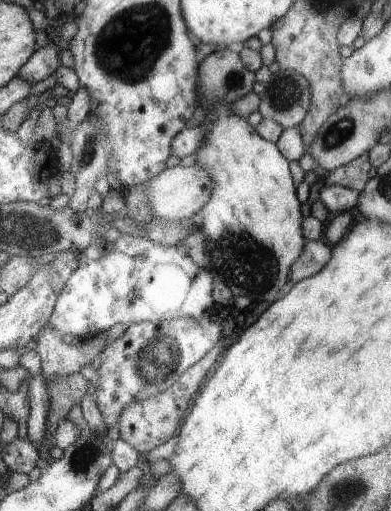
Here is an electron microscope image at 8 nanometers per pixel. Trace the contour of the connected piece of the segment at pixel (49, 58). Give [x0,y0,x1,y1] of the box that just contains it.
[17,42,60,86]

